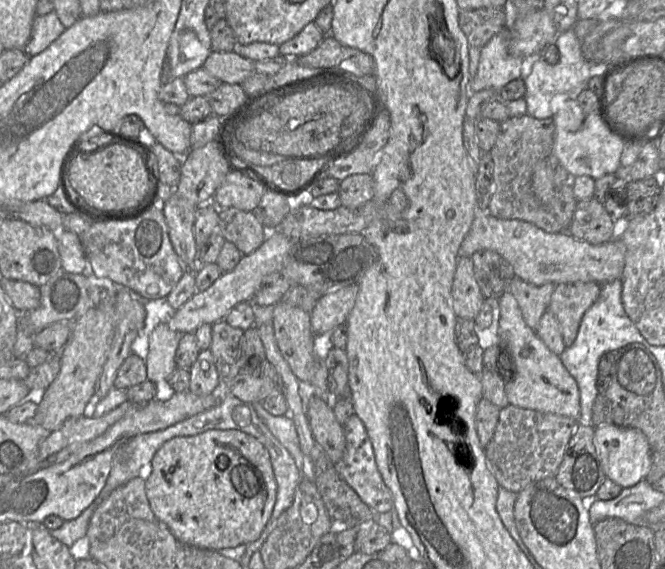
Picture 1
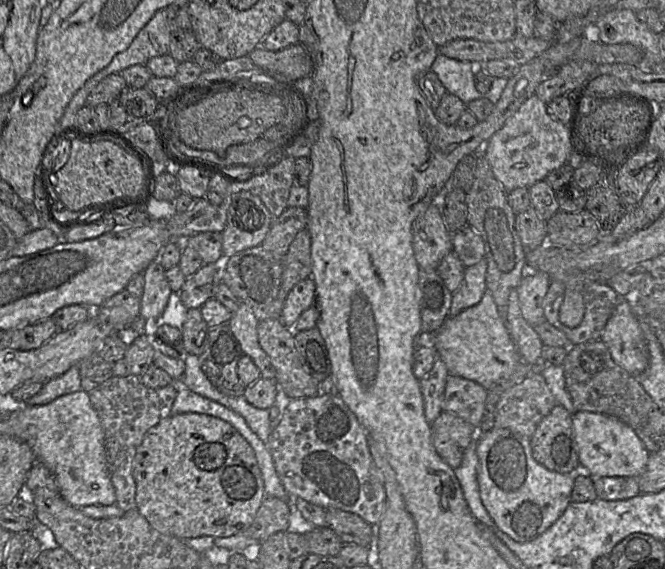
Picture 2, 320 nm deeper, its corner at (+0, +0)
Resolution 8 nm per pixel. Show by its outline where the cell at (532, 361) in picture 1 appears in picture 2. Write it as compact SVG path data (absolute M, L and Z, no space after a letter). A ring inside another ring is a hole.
M488 289L478 304L448 317L435 335L438 358L445 363L449 374L472 380L486 390L509 378L521 361Z

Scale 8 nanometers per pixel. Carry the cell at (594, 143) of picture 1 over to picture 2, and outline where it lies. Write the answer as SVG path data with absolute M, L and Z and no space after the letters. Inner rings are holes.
M535 94L490 137L481 150L507 192L544 180L552 170L566 164L571 152L567 125L553 118L547 111L547 104Z

